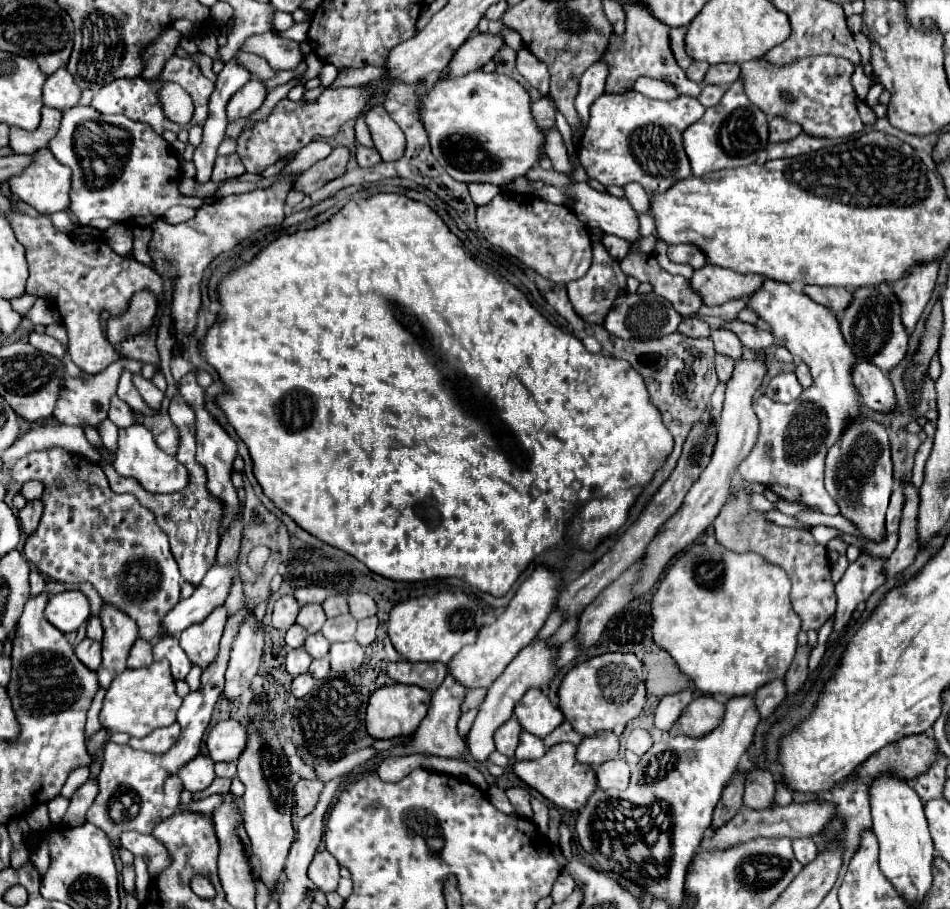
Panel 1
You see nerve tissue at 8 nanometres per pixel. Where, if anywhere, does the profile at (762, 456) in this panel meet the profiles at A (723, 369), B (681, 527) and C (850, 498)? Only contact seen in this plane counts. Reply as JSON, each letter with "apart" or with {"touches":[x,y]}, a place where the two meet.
{"A":"apart","B":{"touches":[756,439]},"C":{"touches":[824,463]}}

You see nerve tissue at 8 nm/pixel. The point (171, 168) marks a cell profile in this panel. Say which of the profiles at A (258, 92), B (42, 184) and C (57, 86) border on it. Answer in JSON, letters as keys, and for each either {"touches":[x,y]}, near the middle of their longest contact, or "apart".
{"A":"apart","B":{"touches":[71,174]},"C":{"touches":[70,107]}}

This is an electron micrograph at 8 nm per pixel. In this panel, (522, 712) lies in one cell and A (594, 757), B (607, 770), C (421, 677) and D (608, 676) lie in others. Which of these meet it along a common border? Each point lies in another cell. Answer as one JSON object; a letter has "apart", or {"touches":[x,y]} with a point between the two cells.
{"A":"apart","B":"apart","C":"apart","D":{"touches":[562,712]}}

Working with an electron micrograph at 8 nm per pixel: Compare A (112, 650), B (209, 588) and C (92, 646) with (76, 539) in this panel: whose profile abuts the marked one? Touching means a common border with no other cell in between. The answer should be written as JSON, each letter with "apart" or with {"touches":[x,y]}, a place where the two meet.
{"A":{"touches":[125,614]},"B":{"touches":[166,614]},"C":"apart"}

